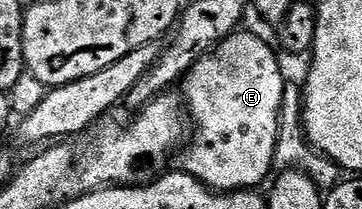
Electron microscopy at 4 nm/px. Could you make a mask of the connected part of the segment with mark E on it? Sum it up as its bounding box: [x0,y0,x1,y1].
[177,31,287,192]

